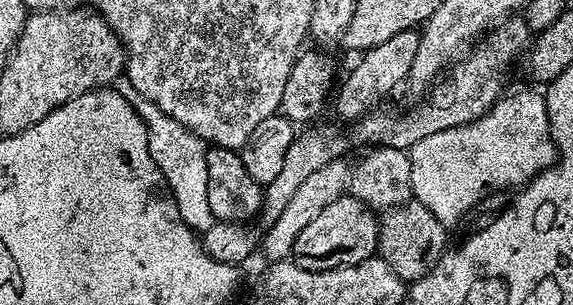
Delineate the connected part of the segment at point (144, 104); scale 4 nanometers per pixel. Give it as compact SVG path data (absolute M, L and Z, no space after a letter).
M127 76L117 78L114 89L132 105L134 112L138 112L138 116L144 121L150 156L154 164L158 164L172 198L178 204L178 212L184 223L197 232L210 229L217 221L214 212L210 212L210 200L206 196L206 143L194 132L190 132L190 128L178 124L174 116L166 116L166 112L162 112L162 108L158 108L154 100L146 100L146 96L142 96L142 92L138 92L134 84L130 84Z

